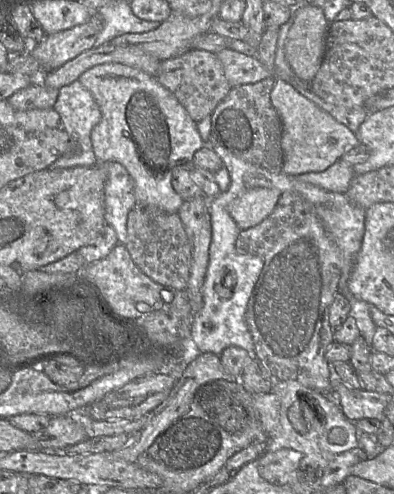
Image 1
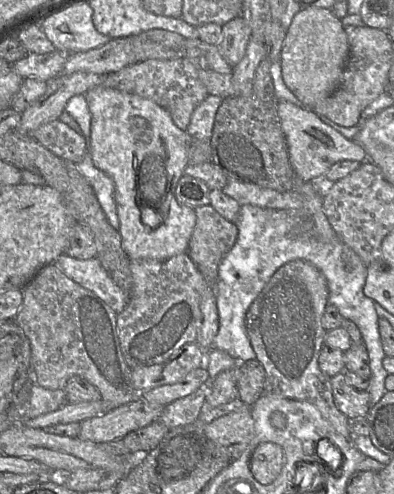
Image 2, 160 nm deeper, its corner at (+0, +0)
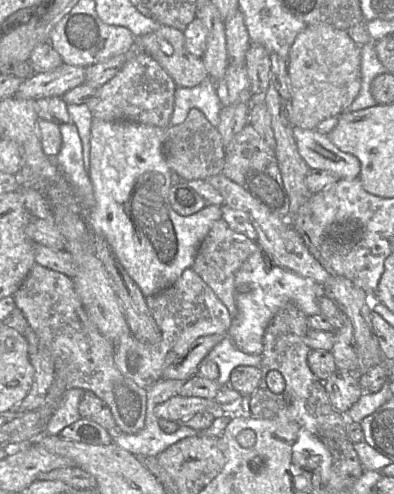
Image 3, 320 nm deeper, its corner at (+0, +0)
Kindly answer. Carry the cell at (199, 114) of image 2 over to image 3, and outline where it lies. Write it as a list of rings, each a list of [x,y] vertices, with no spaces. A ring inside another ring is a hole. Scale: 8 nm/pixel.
[[[210,78],[204,79],[199,85],[192,88],[177,87],[170,125],[180,125],[192,109],[197,109],[212,126],[217,128],[220,122],[221,108],[215,82]]]

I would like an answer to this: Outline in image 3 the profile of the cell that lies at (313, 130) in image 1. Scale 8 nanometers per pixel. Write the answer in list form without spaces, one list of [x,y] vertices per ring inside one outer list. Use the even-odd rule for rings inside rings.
[[[293,127],[299,154],[310,169],[333,172],[339,179],[355,179],[360,175],[360,161],[350,153],[337,148],[327,137],[315,129]]]

